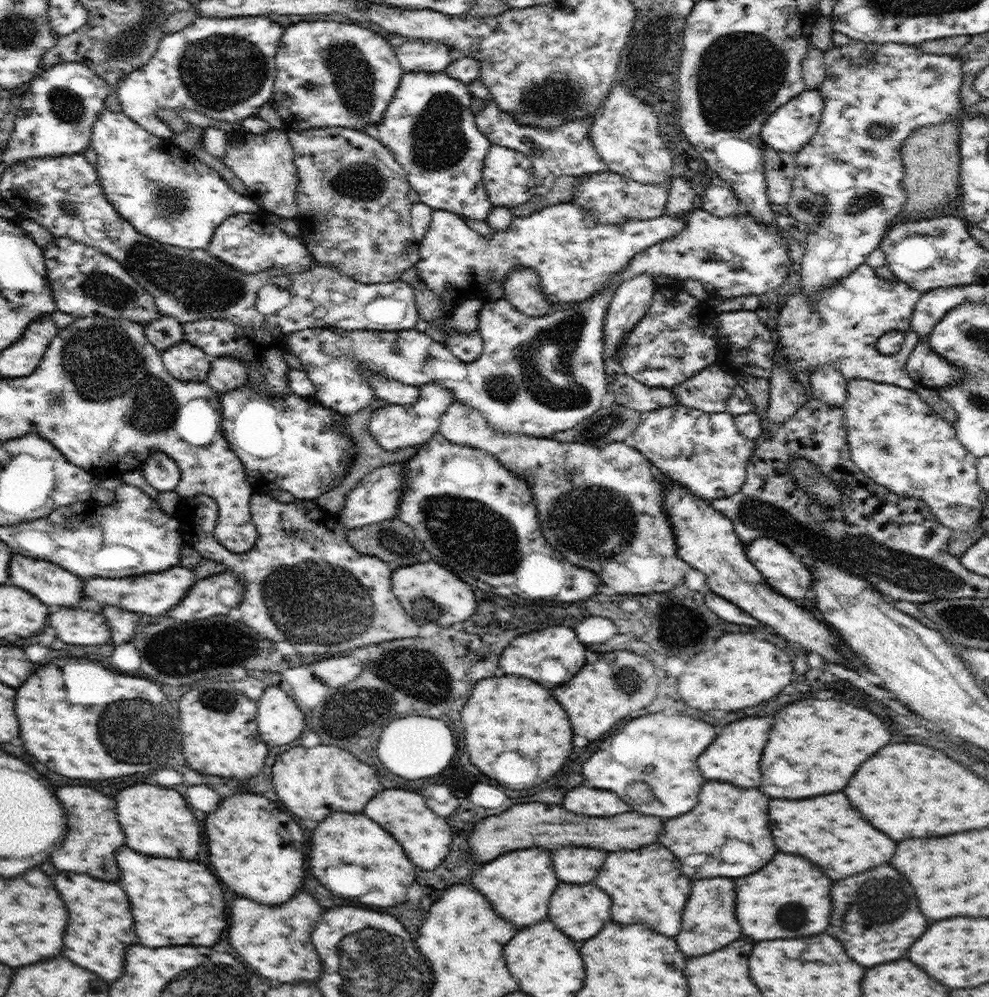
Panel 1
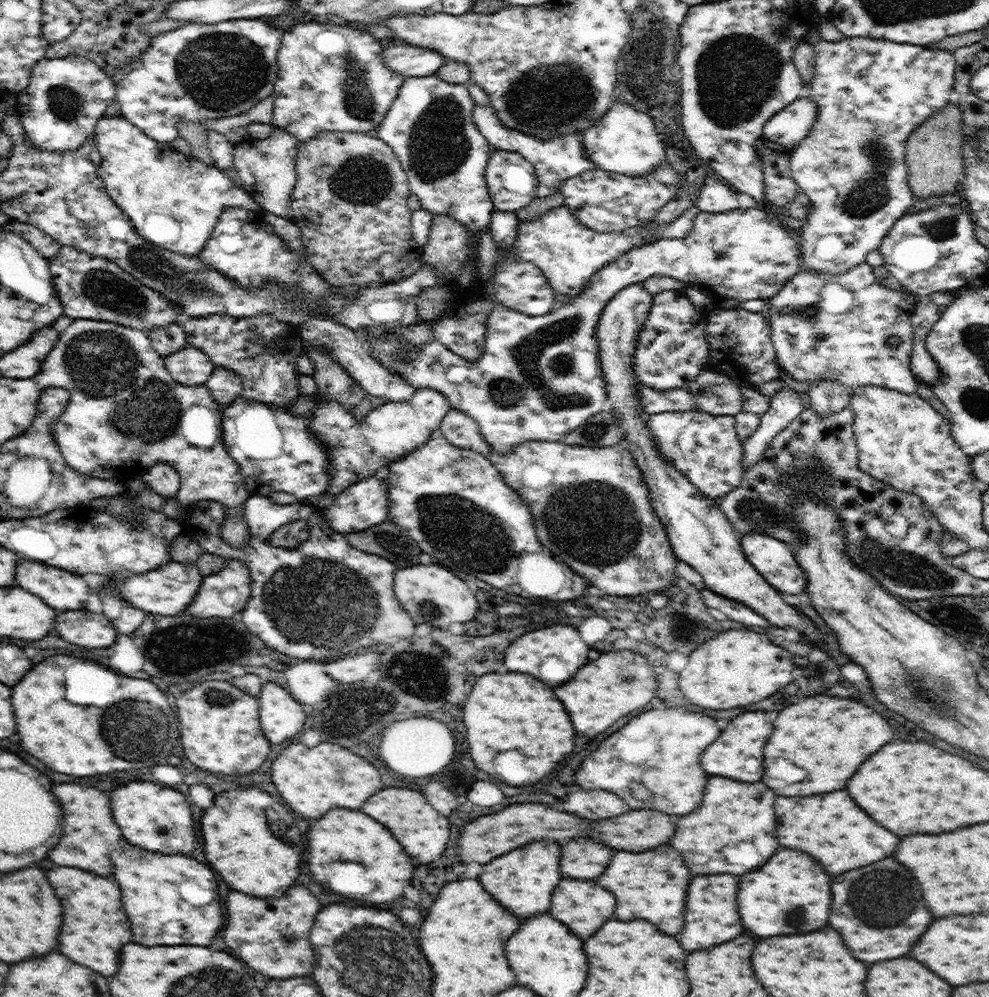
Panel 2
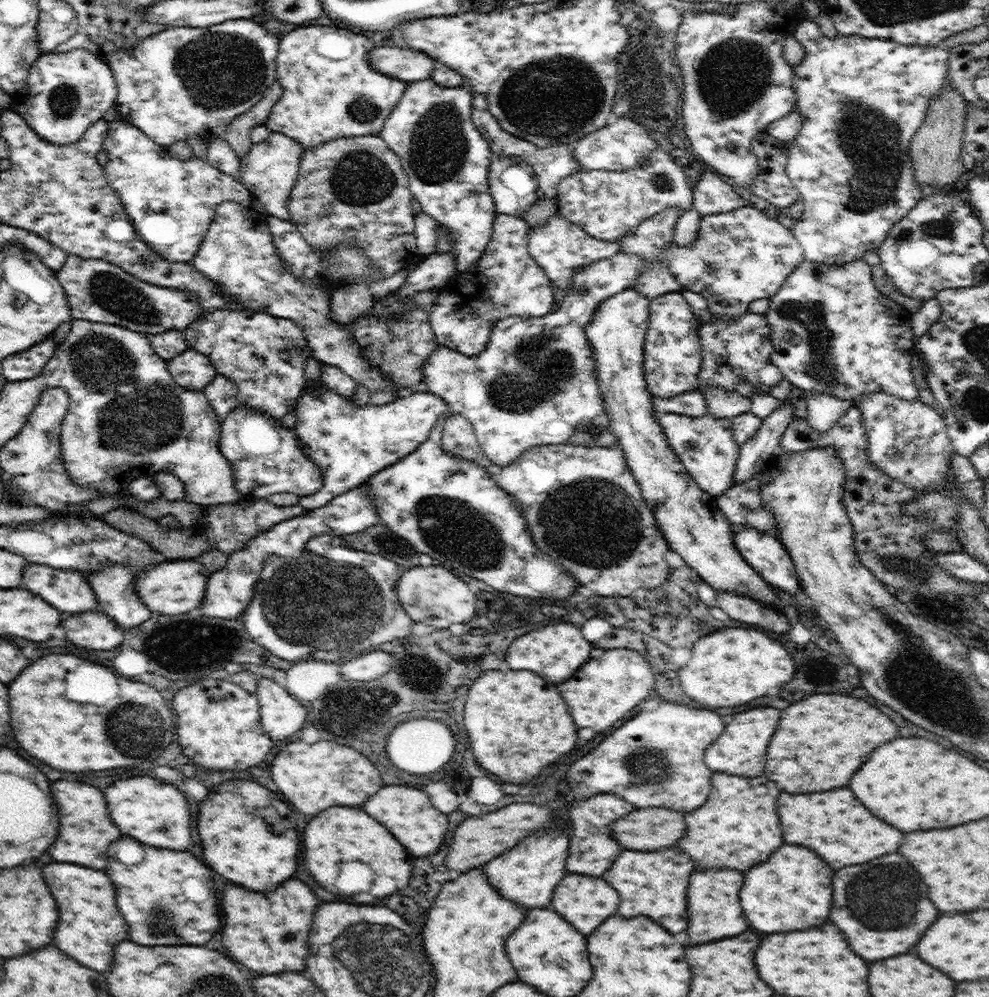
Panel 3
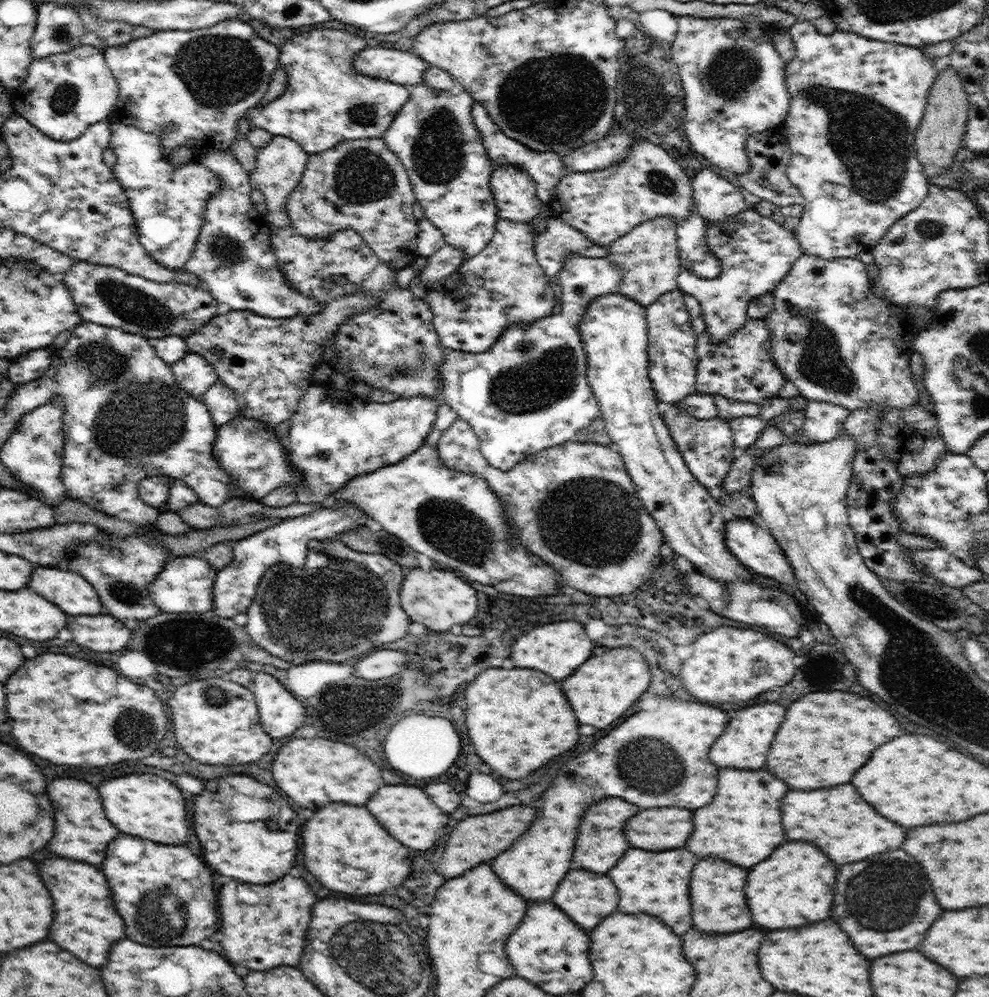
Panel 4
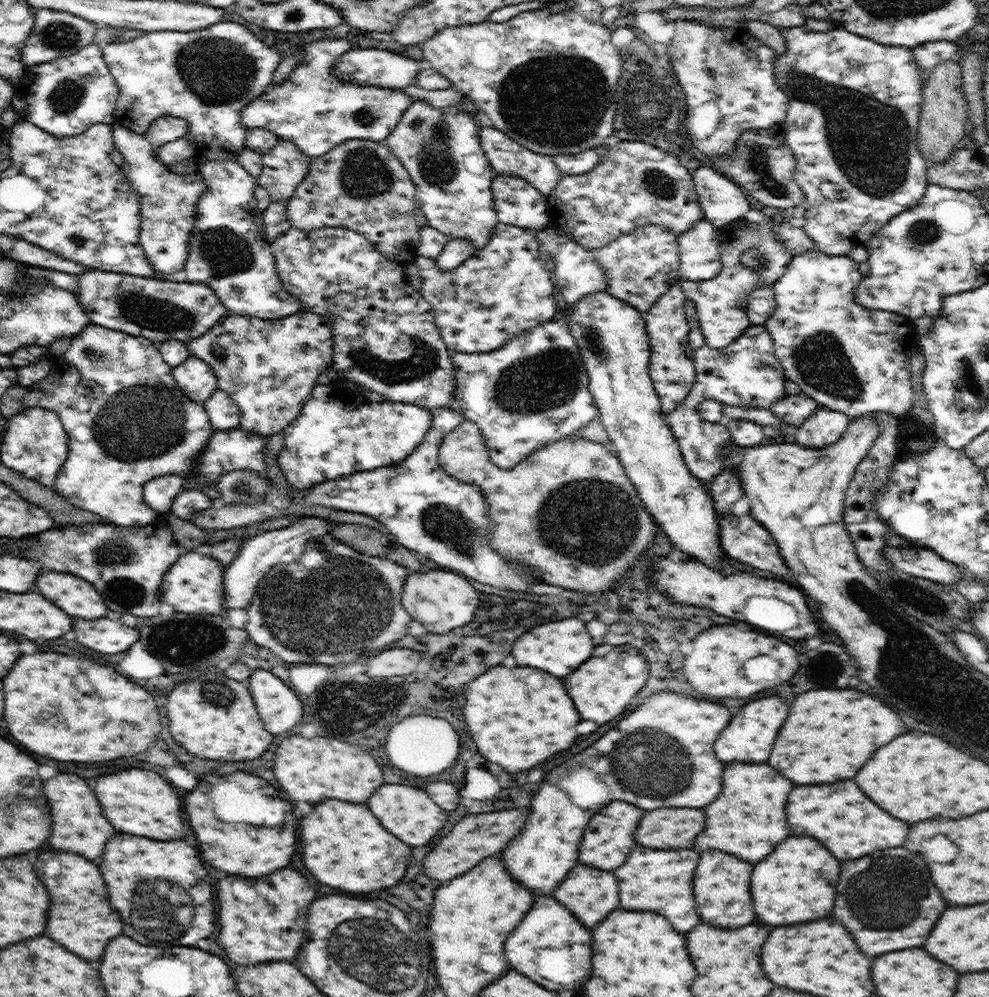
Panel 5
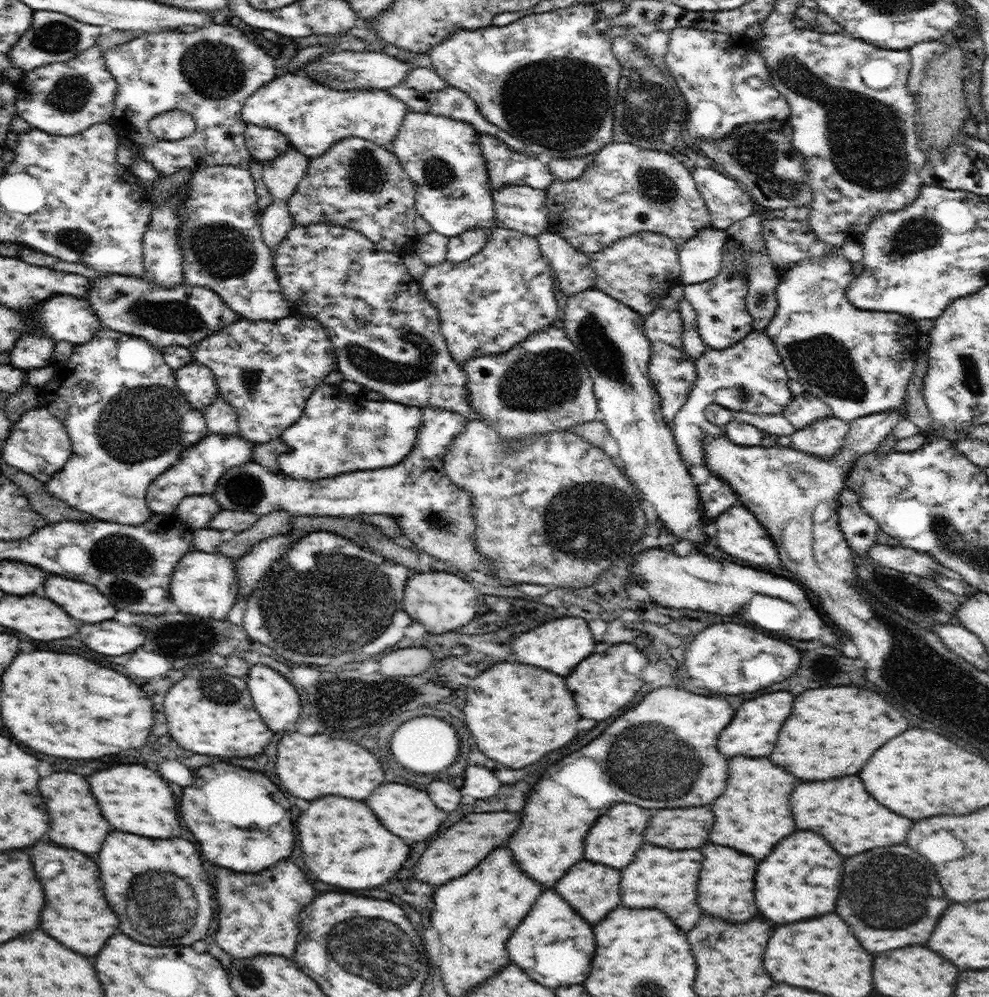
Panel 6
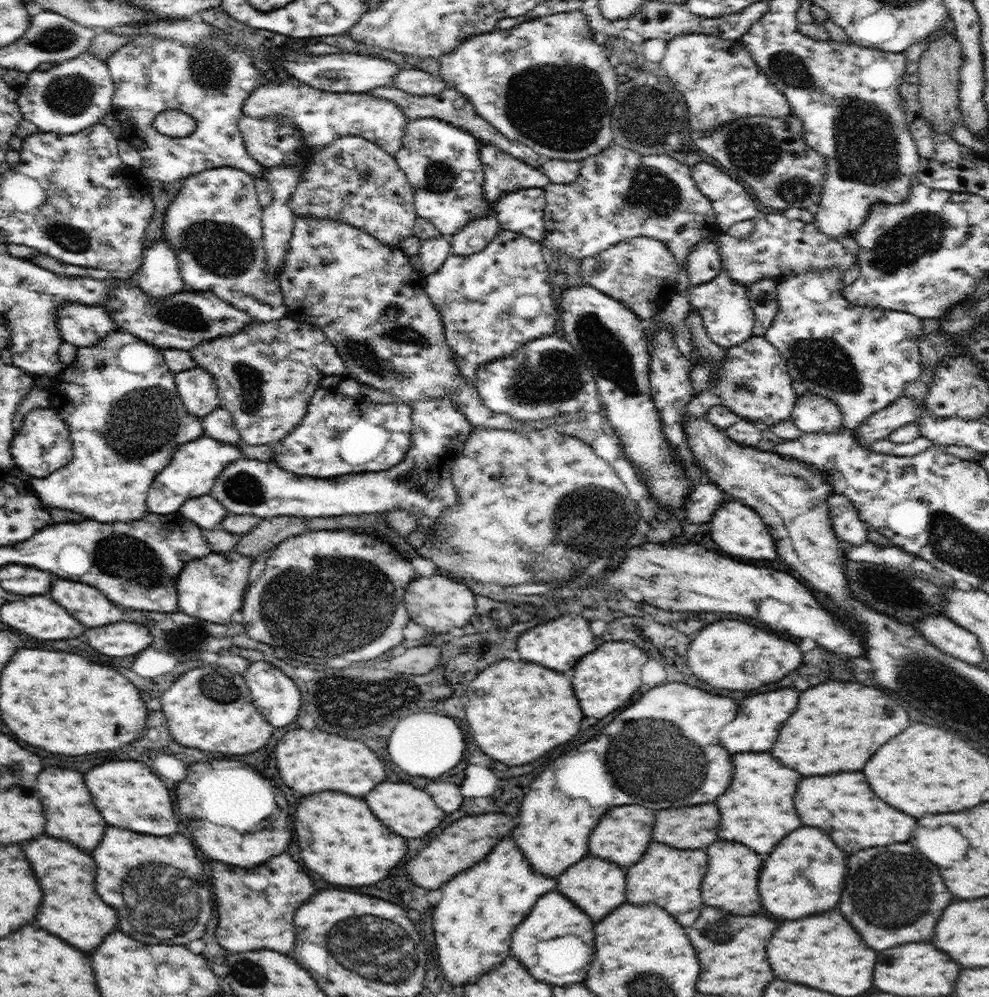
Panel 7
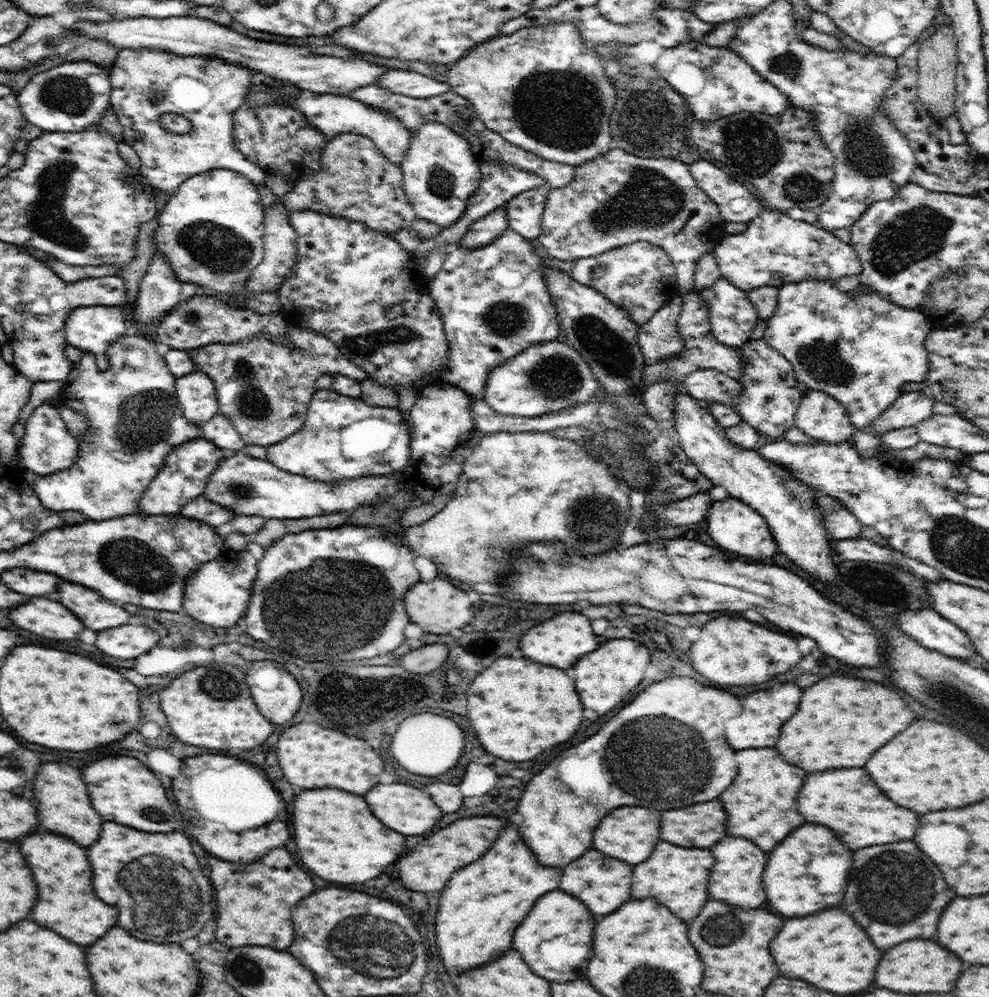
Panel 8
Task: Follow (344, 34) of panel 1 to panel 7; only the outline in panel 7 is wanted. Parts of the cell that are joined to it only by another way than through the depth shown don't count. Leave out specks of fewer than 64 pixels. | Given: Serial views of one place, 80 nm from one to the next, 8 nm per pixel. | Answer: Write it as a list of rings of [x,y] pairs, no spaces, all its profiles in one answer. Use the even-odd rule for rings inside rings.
[[[290,76],[287,81],[262,84],[250,93],[243,106],[243,114],[256,118],[270,115],[282,122],[292,121],[305,138],[311,154],[332,144],[341,136],[361,136],[376,143],[388,154],[396,156],[403,143],[407,120],[395,102],[384,100],[368,92],[330,92],[302,84]]]

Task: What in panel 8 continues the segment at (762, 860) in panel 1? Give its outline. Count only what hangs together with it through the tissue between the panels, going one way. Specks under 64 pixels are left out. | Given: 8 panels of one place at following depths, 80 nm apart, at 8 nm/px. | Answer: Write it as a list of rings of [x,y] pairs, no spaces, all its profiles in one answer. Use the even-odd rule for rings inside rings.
[[[756,748],[738,750],[738,776],[734,784],[720,796],[724,810],[728,814],[728,834],[752,840],[764,852],[776,848],[778,842],[786,838],[794,828],[802,826],[806,820],[798,812],[796,796],[806,780],[806,772],[782,760],[776,748]]]

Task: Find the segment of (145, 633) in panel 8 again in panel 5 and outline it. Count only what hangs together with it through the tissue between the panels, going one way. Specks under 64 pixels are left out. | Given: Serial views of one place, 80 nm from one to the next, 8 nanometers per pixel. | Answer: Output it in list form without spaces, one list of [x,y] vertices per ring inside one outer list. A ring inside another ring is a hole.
[[[76,620],[76,638],[80,644],[104,654],[118,654],[128,650],[138,640],[138,630],[124,626],[120,620]]]

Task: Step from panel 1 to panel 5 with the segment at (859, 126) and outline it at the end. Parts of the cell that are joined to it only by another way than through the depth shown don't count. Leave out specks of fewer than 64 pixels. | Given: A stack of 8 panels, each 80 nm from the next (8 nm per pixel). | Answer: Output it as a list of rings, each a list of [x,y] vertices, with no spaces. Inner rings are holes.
[[[804,24],[783,28],[782,33],[785,36],[786,50],[785,53],[776,57],[775,79],[778,88],[784,92],[789,100],[787,115],[782,126],[787,130],[785,139],[795,156],[795,170],[792,173],[792,178],[805,194],[803,205],[806,209],[806,224],[804,224],[803,229],[807,232],[808,238],[816,244],[816,251],[822,251],[832,256],[847,255],[854,248],[866,248],[874,236],[873,232],[876,232],[890,219],[894,219],[902,212],[916,207],[916,204],[919,204],[926,194],[926,188],[929,184],[929,166],[924,155],[920,152],[917,141],[921,104],[923,103],[921,86],[926,80],[926,75],[921,72],[917,59],[914,58],[910,48],[880,44],[863,36],[852,34],[846,29],[836,27],[819,33],[808,29]]]

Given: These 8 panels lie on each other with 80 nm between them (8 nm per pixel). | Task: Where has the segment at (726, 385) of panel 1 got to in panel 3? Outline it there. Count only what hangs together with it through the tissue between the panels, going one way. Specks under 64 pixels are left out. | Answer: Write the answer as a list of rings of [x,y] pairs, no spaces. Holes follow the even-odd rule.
[[[700,384],[696,390],[704,393],[708,412],[716,417],[733,419],[751,410],[750,398],[735,390],[709,384]]]

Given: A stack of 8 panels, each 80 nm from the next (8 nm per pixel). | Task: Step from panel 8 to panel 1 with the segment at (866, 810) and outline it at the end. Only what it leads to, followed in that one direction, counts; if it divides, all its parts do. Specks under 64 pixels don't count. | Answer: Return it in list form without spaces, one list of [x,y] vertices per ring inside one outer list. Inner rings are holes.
[[[844,792],[806,800],[770,800],[768,816],[772,820],[772,836],[778,850],[812,860],[816,866],[826,870],[824,874],[832,880],[884,864],[896,852],[896,842],[864,820],[862,814],[848,802]]]

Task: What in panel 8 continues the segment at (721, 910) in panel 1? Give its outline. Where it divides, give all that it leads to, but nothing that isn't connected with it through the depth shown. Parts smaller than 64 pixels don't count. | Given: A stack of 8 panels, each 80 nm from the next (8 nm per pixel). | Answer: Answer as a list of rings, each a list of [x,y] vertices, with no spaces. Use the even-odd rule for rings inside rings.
[[[724,836],[724,840],[712,846],[712,854],[716,858],[716,864],[712,868],[708,882],[710,898],[736,904],[742,908],[758,908],[766,902],[766,892],[762,886],[762,874],[768,860],[766,852],[756,848],[756,844],[752,844],[750,840],[738,836]]]

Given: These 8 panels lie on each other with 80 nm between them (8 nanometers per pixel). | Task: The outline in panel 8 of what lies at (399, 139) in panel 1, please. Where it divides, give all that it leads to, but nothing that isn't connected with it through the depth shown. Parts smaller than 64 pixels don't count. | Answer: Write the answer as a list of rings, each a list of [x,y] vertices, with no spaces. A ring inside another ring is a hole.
[[[421,124],[418,130],[411,133],[411,145],[400,166],[404,174],[404,193],[408,195],[415,218],[429,220],[445,229],[464,216],[468,201],[475,195],[481,182],[479,166],[467,138],[446,124]]]

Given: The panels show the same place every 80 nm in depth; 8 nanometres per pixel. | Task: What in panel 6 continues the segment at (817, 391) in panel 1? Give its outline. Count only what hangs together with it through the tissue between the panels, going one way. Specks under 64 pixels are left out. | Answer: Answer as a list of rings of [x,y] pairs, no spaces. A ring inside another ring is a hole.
[[[827,416],[802,430],[794,431],[786,442],[798,452],[814,454],[820,458],[831,458],[840,453],[848,431],[848,422],[835,416]]]

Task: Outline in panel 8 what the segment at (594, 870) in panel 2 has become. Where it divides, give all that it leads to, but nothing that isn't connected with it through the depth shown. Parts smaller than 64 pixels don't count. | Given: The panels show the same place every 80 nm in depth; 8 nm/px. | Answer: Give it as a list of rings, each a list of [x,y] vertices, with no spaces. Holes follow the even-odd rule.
[[[640,806],[632,808],[616,808],[608,816],[604,816],[602,824],[598,826],[594,834],[594,848],[614,856],[618,860],[624,860],[626,864],[640,864],[644,862],[654,846],[660,842],[660,812],[658,810],[648,810]]]

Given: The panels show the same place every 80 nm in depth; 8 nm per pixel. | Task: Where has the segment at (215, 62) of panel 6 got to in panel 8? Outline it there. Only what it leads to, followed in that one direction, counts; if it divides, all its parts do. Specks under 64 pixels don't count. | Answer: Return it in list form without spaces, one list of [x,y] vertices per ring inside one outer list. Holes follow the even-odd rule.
[[[121,48],[119,50],[118,56],[114,61],[113,65],[108,68],[110,82],[112,85],[111,97],[109,100],[109,105],[114,109],[117,114],[119,123],[123,126],[122,134],[123,141],[129,144],[139,156],[141,160],[141,165],[139,166],[139,172],[147,178],[150,185],[160,191],[165,191],[168,195],[175,193],[188,178],[192,176],[197,176],[198,174],[203,174],[204,172],[209,172],[214,168],[227,168],[230,171],[238,172],[246,177],[256,185],[264,185],[266,183],[267,173],[262,170],[259,166],[256,166],[252,161],[246,160],[245,156],[236,148],[235,136],[233,129],[233,116],[240,108],[240,106],[247,103],[248,91],[250,90],[250,80],[252,78],[251,71],[247,66],[243,64],[228,64],[225,60],[217,58],[217,56],[207,56],[207,54],[200,56],[178,56],[173,52],[168,50],[163,50],[162,48]],[[167,112],[178,114],[184,116],[190,120],[191,129],[188,133],[184,134],[174,134],[173,132],[168,132],[164,127],[161,126],[161,116]]]

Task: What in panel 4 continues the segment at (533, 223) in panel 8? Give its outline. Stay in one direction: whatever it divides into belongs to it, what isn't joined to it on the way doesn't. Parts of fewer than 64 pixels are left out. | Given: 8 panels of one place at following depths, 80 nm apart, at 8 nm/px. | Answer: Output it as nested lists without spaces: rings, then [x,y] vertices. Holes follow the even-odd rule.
[[[517,164],[493,165],[490,190],[494,196],[498,218],[520,223],[531,223],[542,215],[542,202],[538,199],[536,183]]]

